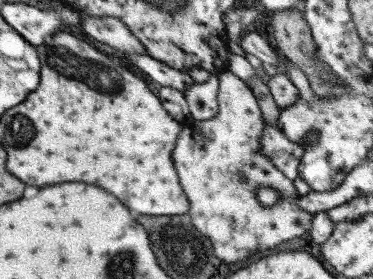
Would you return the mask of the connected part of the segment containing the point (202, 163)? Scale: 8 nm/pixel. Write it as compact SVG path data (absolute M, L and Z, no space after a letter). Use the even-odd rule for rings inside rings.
M230 71L221 73L221 86L217 92L217 112L207 121L197 121L188 116L180 121L180 134L174 141L170 152L174 170L178 174L178 182L182 186L190 208L186 212L191 226L204 236L213 249L214 256L222 262L236 262L250 256L260 256L258 252L274 248L278 244L286 244L288 240L296 240L302 234L309 233L313 214L296 205L298 193L293 181L276 170L264 154L260 154L260 135L264 121L254 94L243 80L236 78ZM256 188L272 188L280 197L274 205L264 207L256 199Z

